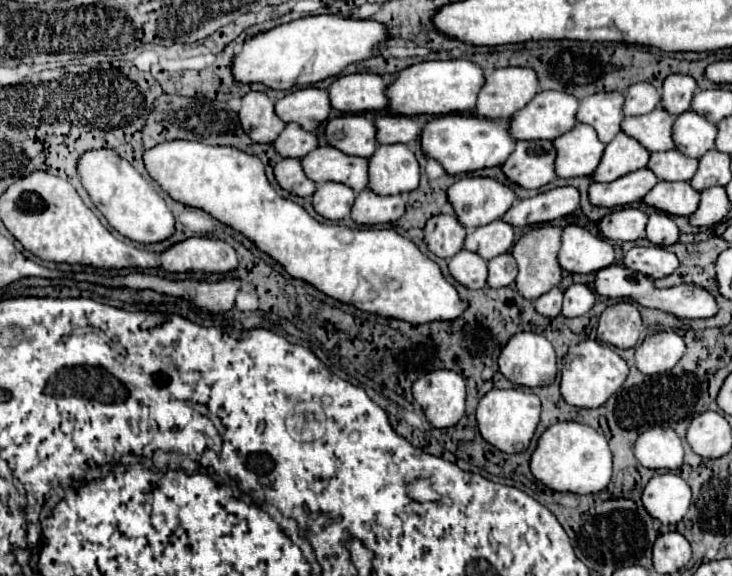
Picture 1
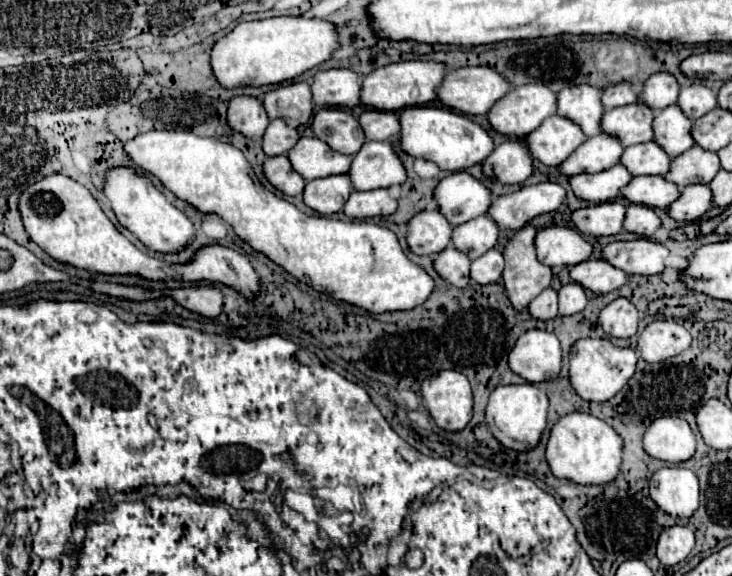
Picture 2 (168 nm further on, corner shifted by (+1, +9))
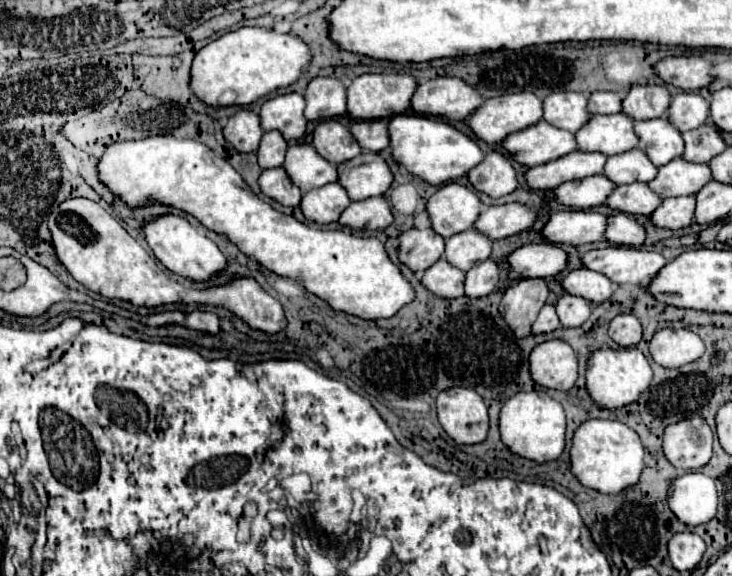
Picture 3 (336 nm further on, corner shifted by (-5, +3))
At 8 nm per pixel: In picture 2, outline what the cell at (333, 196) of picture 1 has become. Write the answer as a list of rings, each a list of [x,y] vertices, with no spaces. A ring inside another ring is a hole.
[[[330,175],[308,181],[304,187],[304,203],[320,215],[338,213],[352,193],[348,175]]]

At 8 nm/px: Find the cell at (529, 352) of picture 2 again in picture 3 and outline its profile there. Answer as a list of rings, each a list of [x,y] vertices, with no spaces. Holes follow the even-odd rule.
[[[544,341],[530,353],[530,375],[546,389],[568,391],[578,377],[576,353],[566,341]]]

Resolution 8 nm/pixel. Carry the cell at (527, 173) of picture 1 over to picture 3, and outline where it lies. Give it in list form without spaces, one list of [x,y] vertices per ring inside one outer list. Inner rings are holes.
[[[490,151],[486,159],[468,173],[468,179],[478,191],[490,197],[508,195],[518,187],[516,169],[512,161],[500,151]]]

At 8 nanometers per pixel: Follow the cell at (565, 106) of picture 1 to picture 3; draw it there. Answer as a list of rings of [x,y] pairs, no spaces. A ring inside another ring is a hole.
[[[522,91],[522,93],[510,93],[510,95],[486,99],[486,103],[482,105],[482,111],[476,111],[474,115],[470,115],[468,125],[476,133],[478,139],[482,139],[486,143],[502,143],[510,133],[524,131],[524,129],[536,125],[538,121],[542,121],[542,115],[544,115],[542,99],[536,97],[534,93]]]

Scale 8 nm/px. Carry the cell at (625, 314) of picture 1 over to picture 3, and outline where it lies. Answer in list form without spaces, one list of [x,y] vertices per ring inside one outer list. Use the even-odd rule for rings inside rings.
[[[622,313],[616,315],[610,321],[608,335],[620,345],[620,347],[634,347],[642,339],[642,325],[636,315],[632,313]]]

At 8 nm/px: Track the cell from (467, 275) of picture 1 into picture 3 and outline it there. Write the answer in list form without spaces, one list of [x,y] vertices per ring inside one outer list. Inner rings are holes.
[[[442,257],[430,269],[424,271],[422,283],[430,291],[434,291],[436,295],[442,295],[446,299],[454,299],[454,297],[462,297],[464,295],[464,279],[466,279],[466,273],[460,271],[458,267],[450,265]]]

